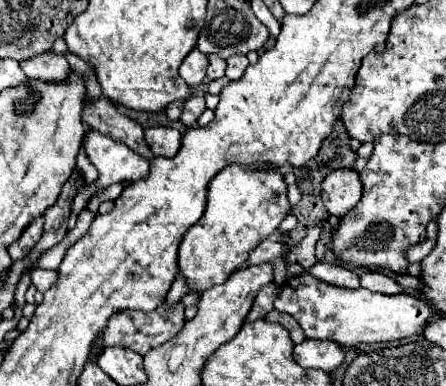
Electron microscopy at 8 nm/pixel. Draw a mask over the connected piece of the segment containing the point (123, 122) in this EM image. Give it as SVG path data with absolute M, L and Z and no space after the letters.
M100 97L96 103L86 103L84 107L84 123L88 123L92 129L98 129L100 133L112 137L114 141L126 143L134 153L144 157L146 161L154 159L154 153L150 147L146 147L144 139L144 127L130 117L118 113L114 103L110 103L106 97Z

